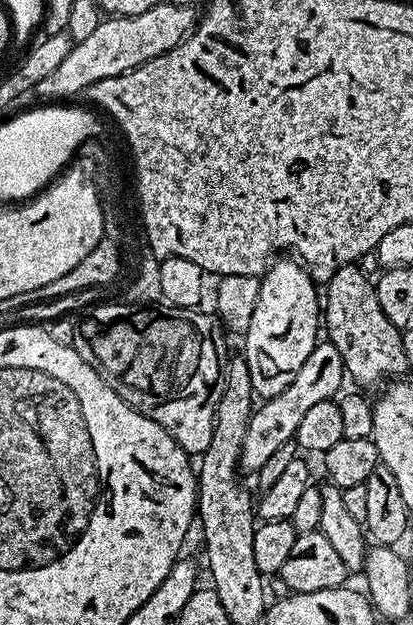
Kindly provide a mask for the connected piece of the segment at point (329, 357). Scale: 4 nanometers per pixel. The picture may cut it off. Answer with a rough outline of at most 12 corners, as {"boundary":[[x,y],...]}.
{"boundary":[[315,345],[251,412],[241,472],[257,474],[300,419],[343,388],[340,351]]}

